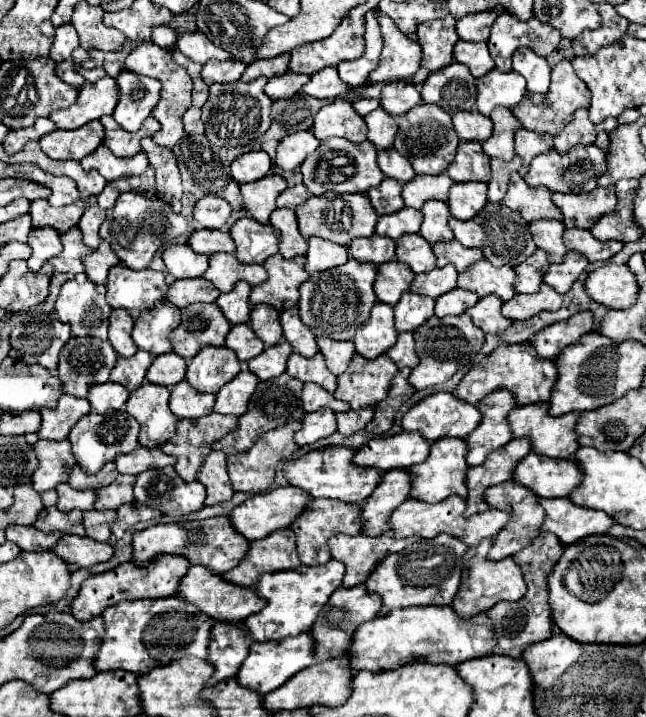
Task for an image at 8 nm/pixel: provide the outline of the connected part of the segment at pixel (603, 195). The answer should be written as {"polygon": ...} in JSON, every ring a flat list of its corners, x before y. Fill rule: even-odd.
{"polygon":[[610,185,610,187,598,187,596,191,582,195,554,193,552,201,564,213,566,227,590,229,602,215,616,209,616,191,614,185]]}

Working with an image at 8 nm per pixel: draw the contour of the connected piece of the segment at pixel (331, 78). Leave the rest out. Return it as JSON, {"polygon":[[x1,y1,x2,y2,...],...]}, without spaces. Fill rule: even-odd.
{"polygon":[[326,67,326,69,320,69,318,73,314,73,310,77,310,81,302,87,302,91,310,97,316,97,316,99,334,99,334,97,340,97,348,91,350,87,338,77,338,71,336,67]]}

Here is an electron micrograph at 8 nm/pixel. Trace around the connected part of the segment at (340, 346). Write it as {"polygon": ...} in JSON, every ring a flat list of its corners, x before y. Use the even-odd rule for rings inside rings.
{"polygon":[[320,337,318,347,320,347,320,353,326,357,328,369,334,375,342,375,348,369,352,357,356,355,352,341,334,341,328,337]]}

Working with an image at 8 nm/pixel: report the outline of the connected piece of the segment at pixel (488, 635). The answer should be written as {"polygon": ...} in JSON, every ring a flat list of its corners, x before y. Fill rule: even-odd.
{"polygon":[[450,605,408,607,390,611,384,617,366,621,354,633,354,643,348,653,354,657,352,667,356,671,382,671,410,663,412,659,424,659,428,663,458,665,468,659,486,657,496,647,494,629,490,629,490,617,478,613,474,617,460,617]]}

